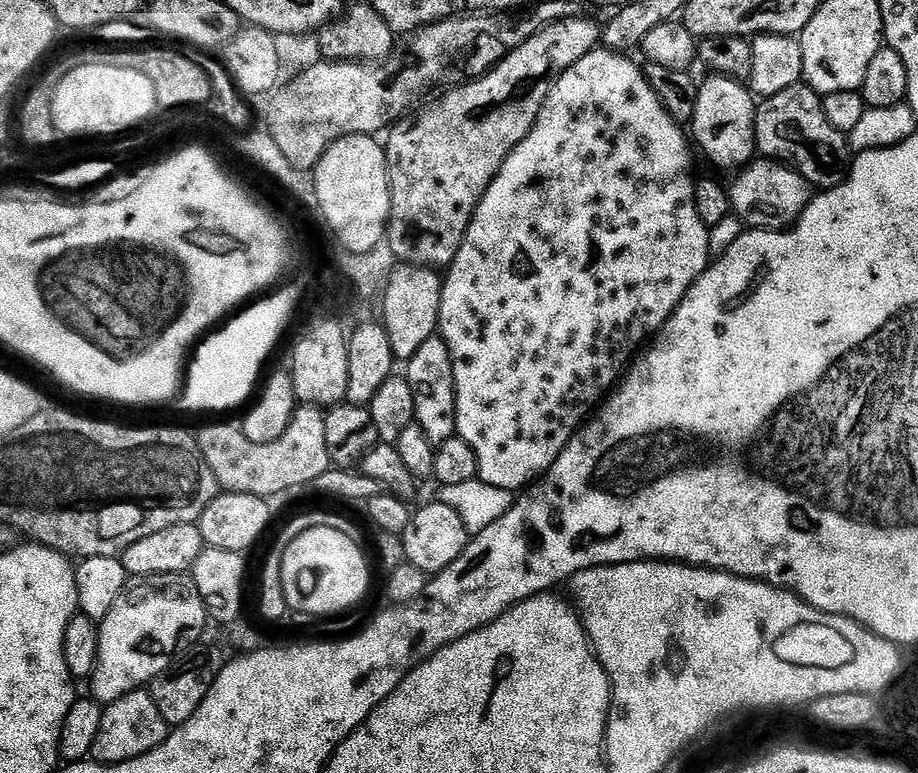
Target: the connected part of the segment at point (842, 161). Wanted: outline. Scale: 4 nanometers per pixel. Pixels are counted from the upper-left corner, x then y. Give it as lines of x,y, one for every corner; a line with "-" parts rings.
803,83
767,97
757,107
756,147
761,157
787,164
820,190
836,187
850,168
850,149
845,133
830,126
820,93

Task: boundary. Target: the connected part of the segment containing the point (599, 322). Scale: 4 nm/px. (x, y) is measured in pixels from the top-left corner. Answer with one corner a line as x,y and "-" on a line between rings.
600,46
597,47
596,51
586,54
578,62
574,62
574,66
570,66
570,70
566,70
560,77
552,81
552,86
548,89
548,96
544,99
543,106
540,107
540,113
534,122
534,126
526,134
526,138
522,138
522,142
518,142
518,146
514,151
504,159
504,165
500,167
499,174
492,179
486,194
478,202
476,212
473,214
470,226
464,235
462,246
458,250
454,262
448,265
446,269
448,277
445,275
442,280
442,287
438,293
440,298
438,335
446,342
446,346
450,350
452,365
454,366
456,435
466,442
470,442
470,446
478,458
478,466
480,467
479,479
490,486
507,488
509,490
524,490
543,477
544,473
552,467
552,463
562,454
564,447
576,435
581,425
593,415
597,405
613,391
614,385
621,379
622,373
627,369
633,357
637,355
641,345
653,334
659,332
660,327
672,317
672,311
680,305
682,298
690,290
690,286
708,269
710,263
710,255
708,256
708,232
710,232
710,228
709,225
702,222
702,218
698,218
698,210
694,206
694,176
688,173
688,167
692,164
692,156
688,153
689,137
686,135
685,129
677,124
676,119
668,113
666,106
662,106
658,94
654,94
650,82
644,77
643,67
639,63
636,65
634,61
627,60
628,58
627,55
610,52
607,48

